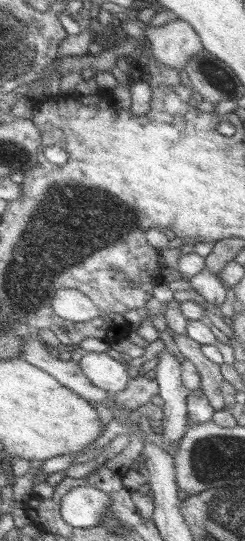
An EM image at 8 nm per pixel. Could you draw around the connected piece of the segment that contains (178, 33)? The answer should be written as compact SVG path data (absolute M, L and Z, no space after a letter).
M179 18L159 27L140 25L150 42L151 55L161 66L180 73L195 54L203 51L201 40L190 24Z

